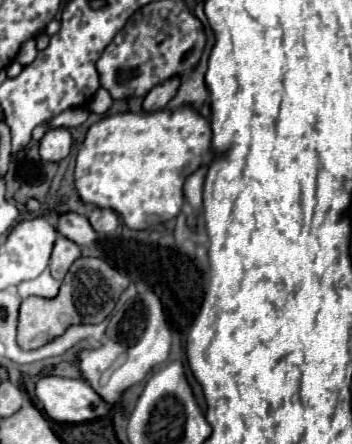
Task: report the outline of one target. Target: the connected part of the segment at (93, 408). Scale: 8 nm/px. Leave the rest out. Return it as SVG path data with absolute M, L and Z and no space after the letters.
M40 377L36 397L46 415L60 423L84 423L88 419L100 419L110 411L84 379Z

